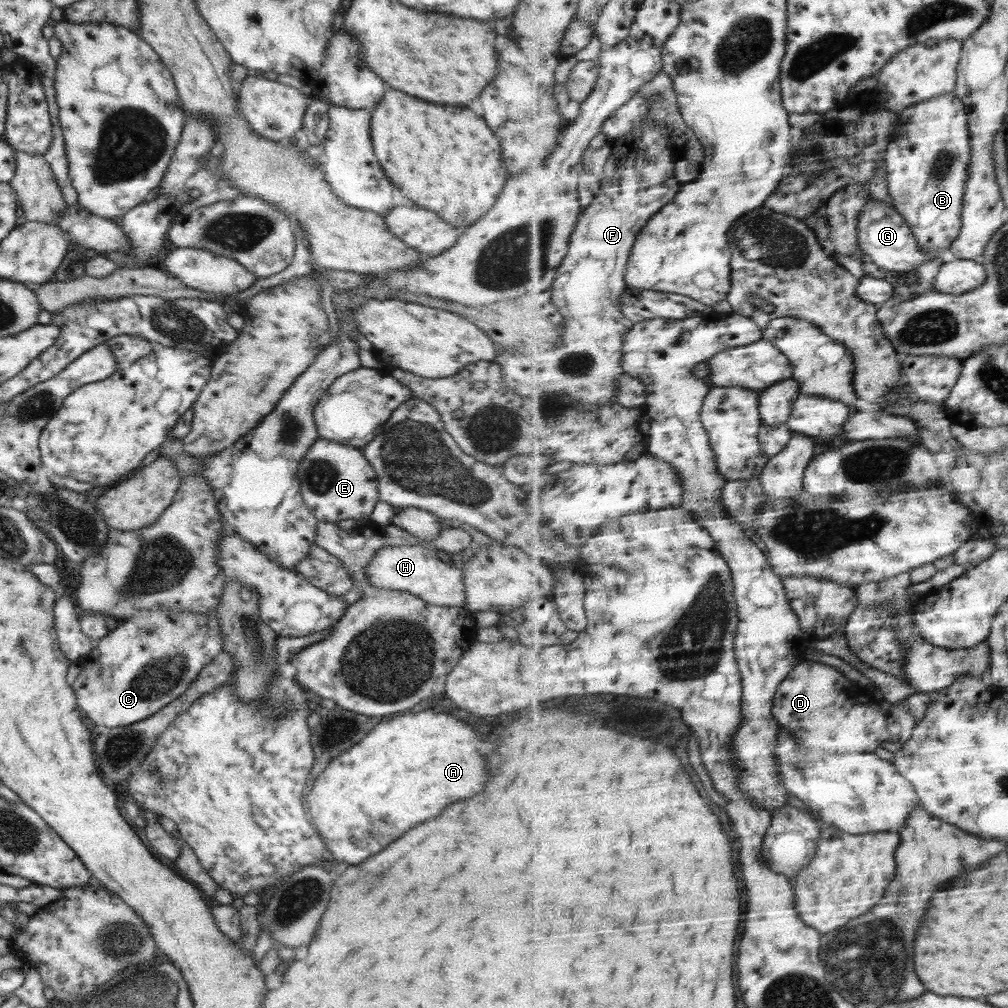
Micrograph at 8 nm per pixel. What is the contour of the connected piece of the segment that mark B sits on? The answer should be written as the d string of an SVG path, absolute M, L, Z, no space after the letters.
M955 93L944 94L940 97L932 97L928 101L921 102L919 105L912 105L905 111L900 113L900 122L895 129L893 135L893 141L888 146L887 154L887 166L885 176L889 180L889 195L893 199L893 205L904 216L904 220L912 224L915 234L920 242L920 246L926 250L926 252L934 252L934 254L942 255L945 260L950 258L950 251L956 240L960 238L962 230L964 228L964 198L966 198L967 188L969 186L968 178L971 174L972 165L972 133L971 133L971 119L968 114L967 105L964 100L957 96Z

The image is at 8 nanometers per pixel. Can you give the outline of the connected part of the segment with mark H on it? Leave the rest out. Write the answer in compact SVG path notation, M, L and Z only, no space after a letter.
M384 547L376 552L363 574L364 580L374 583L376 587L406 591L436 606L459 609L466 606L462 569L438 559L433 547Z

